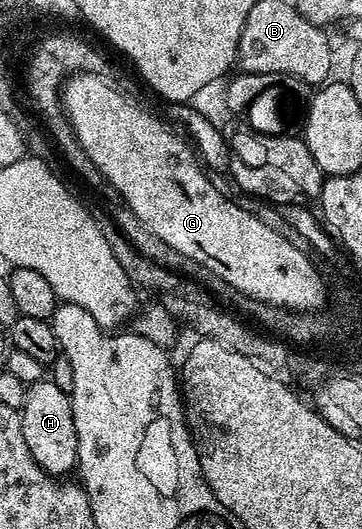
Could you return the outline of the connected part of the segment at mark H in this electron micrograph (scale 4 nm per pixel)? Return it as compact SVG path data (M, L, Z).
M50 380L32 382L25 392L25 404L21 411L21 432L33 460L45 473L52 476L67 476L76 469L79 453L77 452L77 428L73 424L71 396L57 388Z

